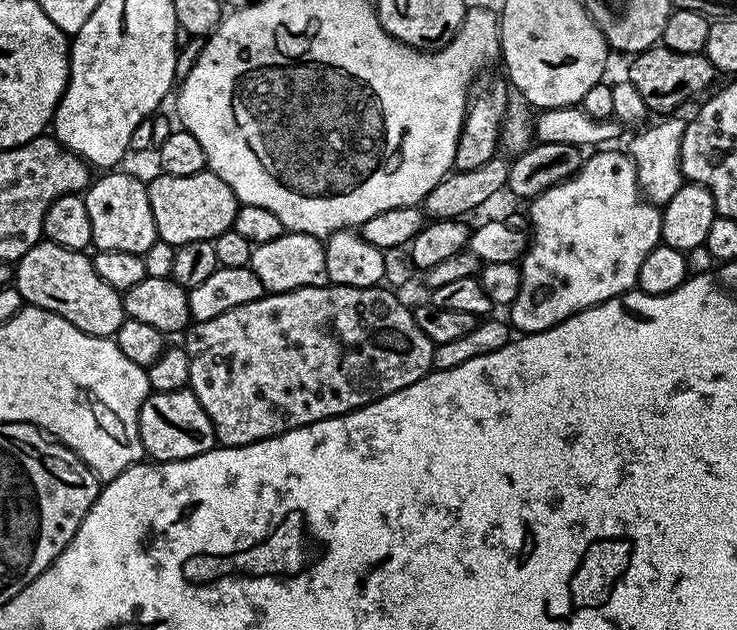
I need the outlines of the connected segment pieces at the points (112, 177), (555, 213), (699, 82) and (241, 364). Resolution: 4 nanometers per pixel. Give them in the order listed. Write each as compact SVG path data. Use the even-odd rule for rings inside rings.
M108 170L89 183L83 193L86 214L90 214L92 244L101 252L135 252L142 254L158 239L154 210L150 210L147 183L128 172Z
M596 150L581 163L579 172L540 196L532 197L528 220L532 223L532 241L527 241L520 265L520 293L510 306L510 324L517 333L545 332L566 318L587 308L598 306L636 288L638 270L646 254L661 243L660 214L657 205L649 204L636 181L636 168L631 156L612 150Z
M653 46L644 52L635 53L631 60L632 65L626 76L627 83L632 84L638 94L642 94L642 102L646 102L653 113L660 112L656 114L669 113L676 110L679 104L694 99L699 92L707 93L713 87L712 79L717 79L718 76L716 67L709 62L707 56L699 52L682 54L663 46Z
M330 282L324 288L303 288L294 292L265 294L262 298L258 298L258 302L246 302L246 306L226 310L226 314L218 314L218 318L193 323L186 332L186 337L188 336L186 351L190 358L188 388L198 398L198 402L202 402L202 410L206 410L206 414L214 426L217 441L223 447L237 448L259 440L268 440L272 436L280 436L295 428L301 428L326 418L341 416L354 411L355 408L373 404L381 396L394 394L398 390L418 382L423 376L427 376L429 372L433 371L432 350L434 345L432 340L426 338L426 334L422 334L422 330L418 330L418 322L413 309L411 307L408 309L394 293L396 292L384 286L355 288Z

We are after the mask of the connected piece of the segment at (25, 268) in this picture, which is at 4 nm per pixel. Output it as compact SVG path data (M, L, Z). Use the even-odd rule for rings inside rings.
M41 242L14 264L14 287L25 305L44 308L66 318L78 330L91 336L115 337L126 319L124 298L114 286L98 278L98 270L84 252L72 252L57 244Z

